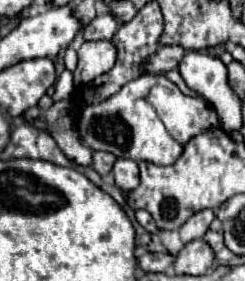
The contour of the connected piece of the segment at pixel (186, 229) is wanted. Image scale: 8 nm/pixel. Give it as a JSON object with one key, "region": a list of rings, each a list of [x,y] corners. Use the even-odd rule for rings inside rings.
{"region":[[[200,210],[200,212],[196,212],[194,216],[190,216],[190,218],[180,226],[180,230],[178,230],[180,240],[186,244],[186,242],[192,242],[192,240],[196,240],[196,238],[202,238],[212,220],[214,220],[212,210]]]}

